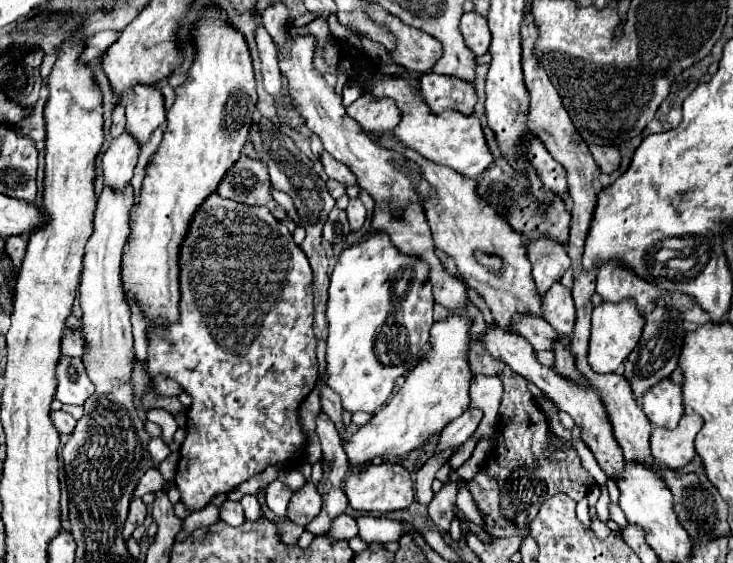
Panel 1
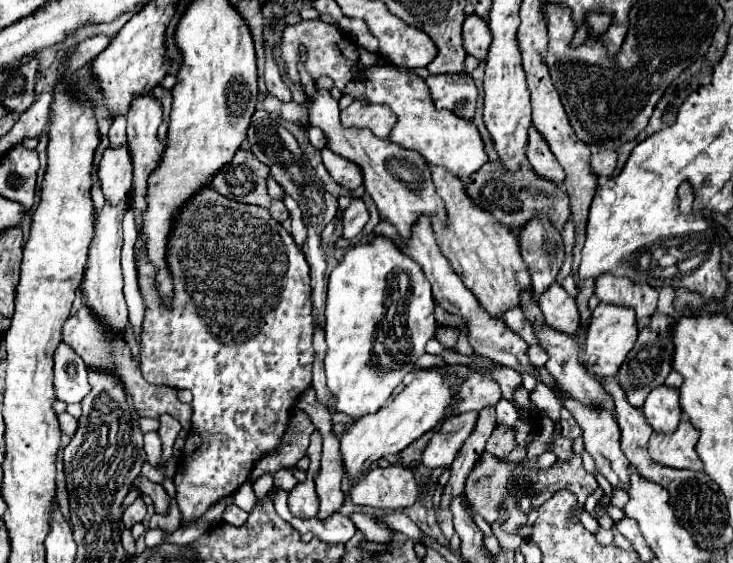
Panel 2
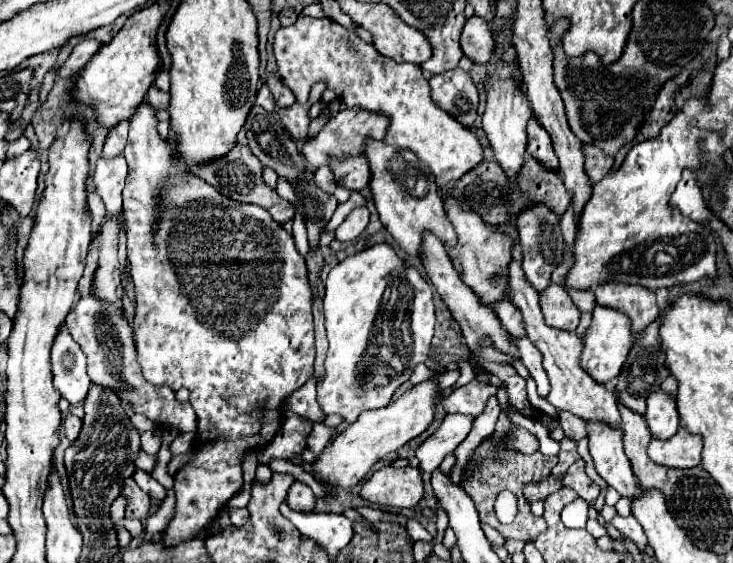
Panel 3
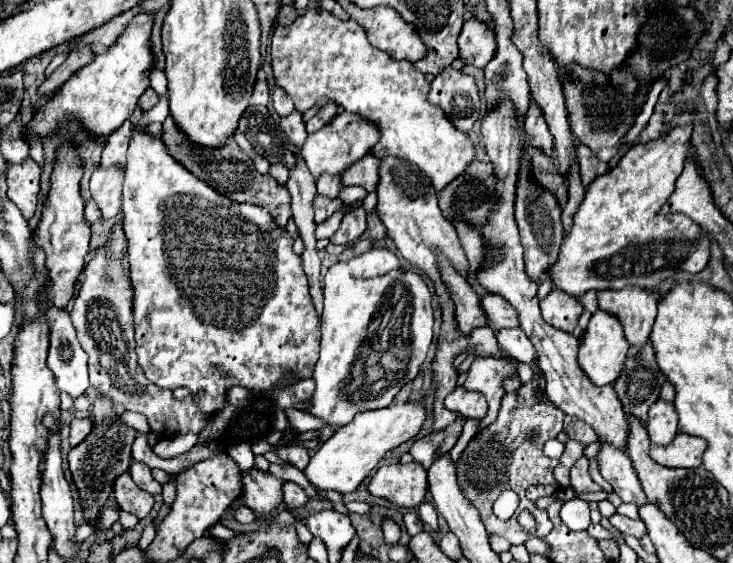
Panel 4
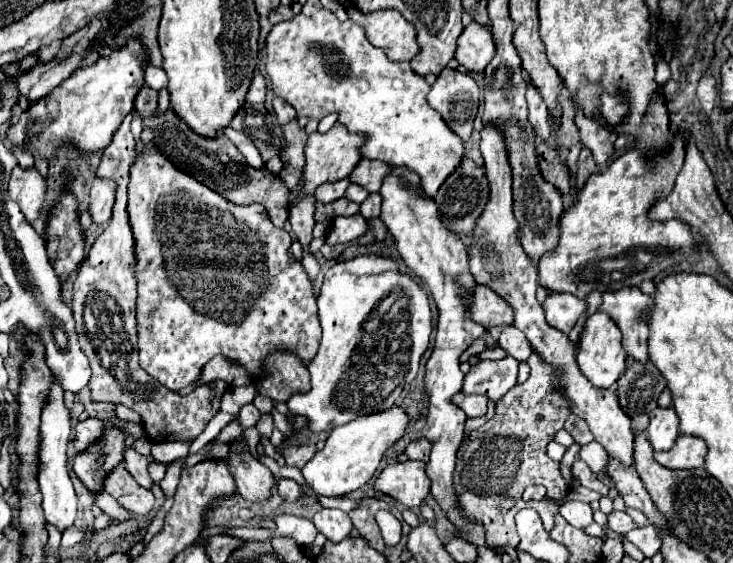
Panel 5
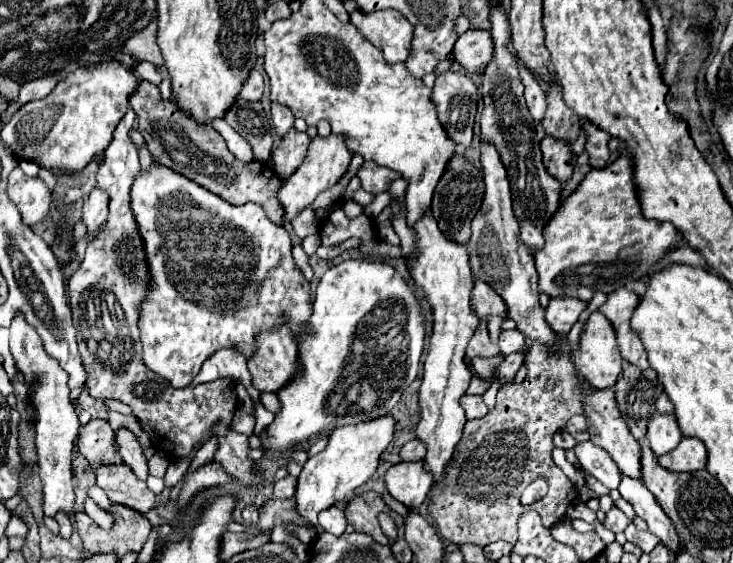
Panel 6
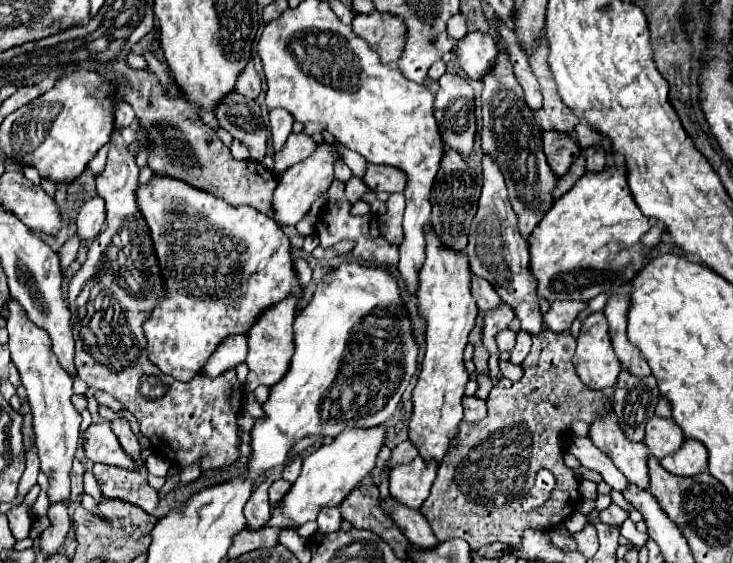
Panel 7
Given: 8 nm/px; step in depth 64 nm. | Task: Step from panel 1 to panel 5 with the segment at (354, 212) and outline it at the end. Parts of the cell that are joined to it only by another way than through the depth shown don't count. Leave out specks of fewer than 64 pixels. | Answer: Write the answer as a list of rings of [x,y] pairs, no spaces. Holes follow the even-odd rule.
[[[362,214],[336,216],[330,224],[326,244],[344,244],[354,240],[356,236],[364,236],[366,232],[368,232],[368,222],[366,218],[362,218]]]

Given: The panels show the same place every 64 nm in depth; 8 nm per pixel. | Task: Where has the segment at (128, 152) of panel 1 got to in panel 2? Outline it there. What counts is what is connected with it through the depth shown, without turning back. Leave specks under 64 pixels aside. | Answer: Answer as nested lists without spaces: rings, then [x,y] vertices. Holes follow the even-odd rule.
[[[124,146],[108,148],[104,152],[98,166],[98,182],[110,206],[116,206],[126,198],[132,184],[132,162]]]

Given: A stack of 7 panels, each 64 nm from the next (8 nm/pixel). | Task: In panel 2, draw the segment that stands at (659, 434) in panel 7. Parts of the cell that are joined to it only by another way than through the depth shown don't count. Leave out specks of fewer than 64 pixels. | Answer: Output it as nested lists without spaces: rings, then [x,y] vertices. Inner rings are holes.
[[[660,386],[648,394],[648,400],[642,408],[648,424],[654,428],[656,434],[672,434],[680,422],[680,404],[678,404],[678,390]]]

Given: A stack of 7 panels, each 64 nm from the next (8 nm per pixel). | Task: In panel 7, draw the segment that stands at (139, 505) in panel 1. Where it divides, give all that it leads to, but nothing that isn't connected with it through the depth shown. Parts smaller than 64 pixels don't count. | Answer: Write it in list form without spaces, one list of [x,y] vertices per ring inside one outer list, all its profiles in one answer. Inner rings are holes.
[[[94,464],[92,472],[104,498],[120,498],[140,506],[146,512],[152,512],[160,502],[158,492],[146,482],[146,476],[140,472],[128,472],[124,468],[108,464]]]

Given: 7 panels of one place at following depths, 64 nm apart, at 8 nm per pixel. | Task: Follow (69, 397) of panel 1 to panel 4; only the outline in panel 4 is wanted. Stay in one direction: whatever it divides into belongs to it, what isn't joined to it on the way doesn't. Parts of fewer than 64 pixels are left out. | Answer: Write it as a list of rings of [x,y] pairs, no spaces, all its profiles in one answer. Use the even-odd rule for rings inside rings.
[[[48,308],[44,312],[50,326],[50,350],[48,368],[54,372],[60,392],[68,392],[78,398],[86,392],[88,384],[88,360],[76,338],[68,310]]]

